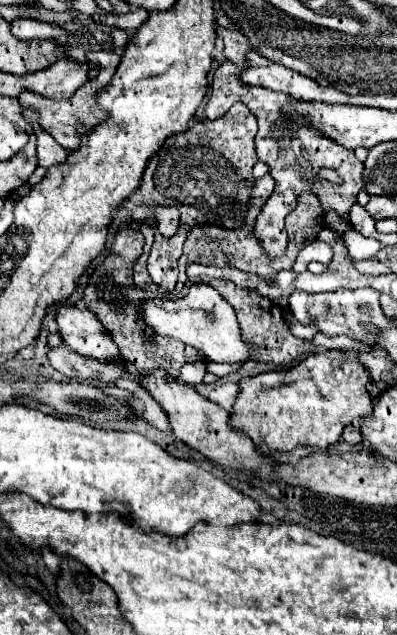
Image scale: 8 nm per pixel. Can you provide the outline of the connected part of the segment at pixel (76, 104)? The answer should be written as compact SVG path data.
M112 53L112 55L106 55L104 57L104 61L108 61L108 69L104 69L96 79L92 79L92 81L88 81L86 85L82 85L82 87L78 87L76 89L76 93L68 99L68 101L54 101L54 99L48 99L48 97L42 97L42 95L38 95L38 93L34 93L34 91L30 91L30 89L24 89L24 93L20 93L20 105L24 107L24 109L36 109L38 113L40 113L40 125L66 149L66 151L72 151L76 145L78 145L78 141L80 141L80 137L84 135L84 133L90 133L92 131L92 127L96 125L96 123L100 123L100 119L104 119L104 111L96 105L96 93L112 79L112 75L114 75L114 71L116 71L116 65L118 65L118 55L116 53Z

